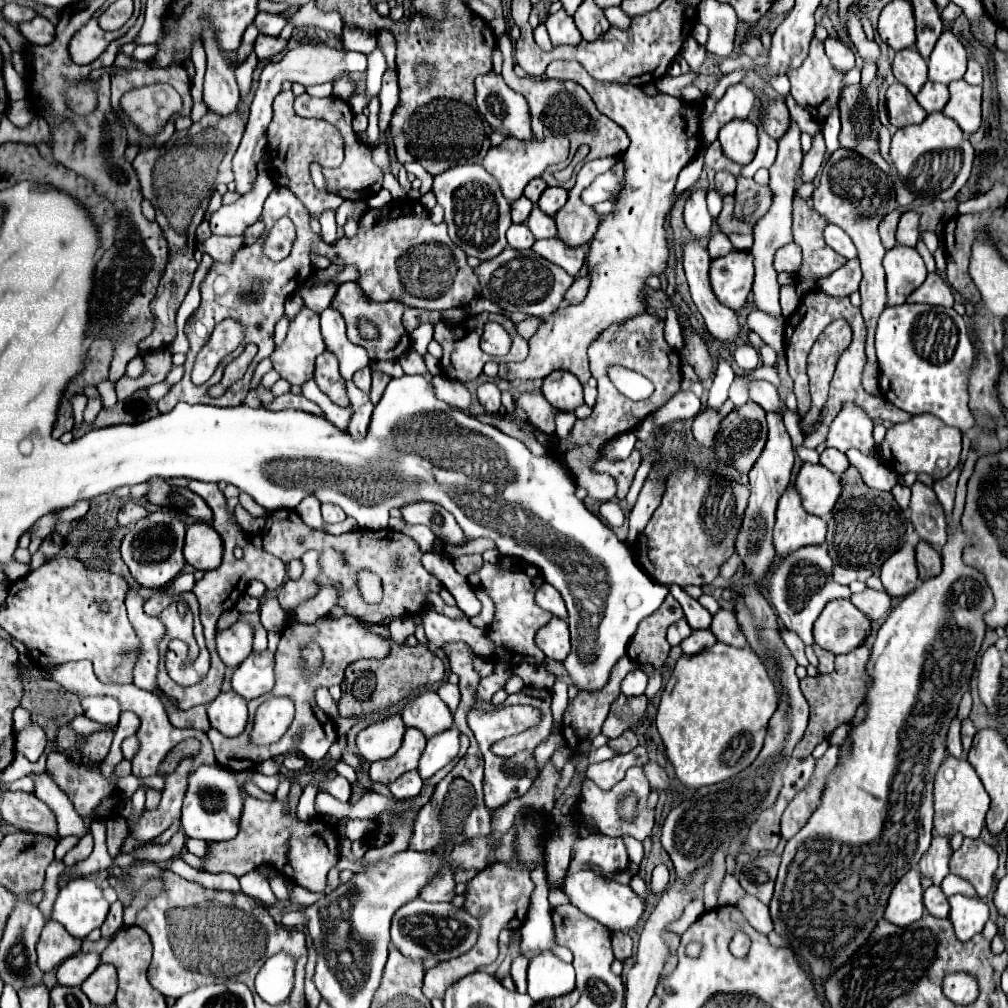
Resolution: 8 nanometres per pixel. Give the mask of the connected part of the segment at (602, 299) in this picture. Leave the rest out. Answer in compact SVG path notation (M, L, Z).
M556 60L556 62L552 62L546 68L546 76L548 78L556 78L556 80L574 80L580 86L584 86L588 90L588 94L592 96L596 108L604 116L614 120L620 128L626 130L626 134L630 138L630 146L622 154L624 186L622 186L620 194L614 200L614 212L602 216L600 226L596 230L596 236L592 238L592 242L588 246L586 262L588 262L590 288L588 288L588 294L586 294L584 302L580 302L578 306L566 306L562 310L556 310L556 314L548 316L546 322L540 324L536 334L530 338L530 356L524 362L518 362L518 364L516 362L500 364L498 378L508 380L508 382L518 380L518 378L522 378L522 380L542 380L554 370L568 370L584 384L590 378L588 356L586 356L588 346L608 326L622 324L622 322L646 312L646 300L644 300L646 278L662 274L666 270L666 266L668 266L670 252L668 252L668 240L666 240L664 222L666 222L670 210L674 208L674 204L682 198L682 194L676 194L676 178L678 178L680 170L688 162L692 162L692 158L696 158L696 154L700 152L700 146L702 146L702 138L700 138L702 136L702 132L700 132L700 104L698 102L690 102L688 104L688 102L684 102L680 98L674 98L674 96L668 96L668 94L658 94L658 96L650 98L638 86L630 86L630 84L596 82L584 70L584 66L580 66L580 62Z

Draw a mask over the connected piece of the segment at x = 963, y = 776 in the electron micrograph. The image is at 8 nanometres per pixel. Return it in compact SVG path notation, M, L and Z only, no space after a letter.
M948 754L936 772L934 782L934 832L948 838L952 838L956 832L960 832L964 838L978 838L984 830L984 816L988 812L988 806L990 796L984 790L982 780L972 764L964 758L958 760Z

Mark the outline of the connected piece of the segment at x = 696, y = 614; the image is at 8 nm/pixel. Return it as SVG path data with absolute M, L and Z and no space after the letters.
M676 584L670 587L669 592L680 602L680 606L684 608L686 620L688 620L688 624L690 624L692 630L708 630L710 628L712 616L710 616L710 612L706 608L702 608L694 598L690 598L688 594L684 594L682 588Z

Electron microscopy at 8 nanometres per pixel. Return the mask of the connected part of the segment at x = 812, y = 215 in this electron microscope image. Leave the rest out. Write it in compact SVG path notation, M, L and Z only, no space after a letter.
M794 194L794 242L802 248L802 266L800 274L796 274L798 282L820 280L848 262L844 256L826 246L822 238L826 224L826 218L822 218L806 204L806 200Z

